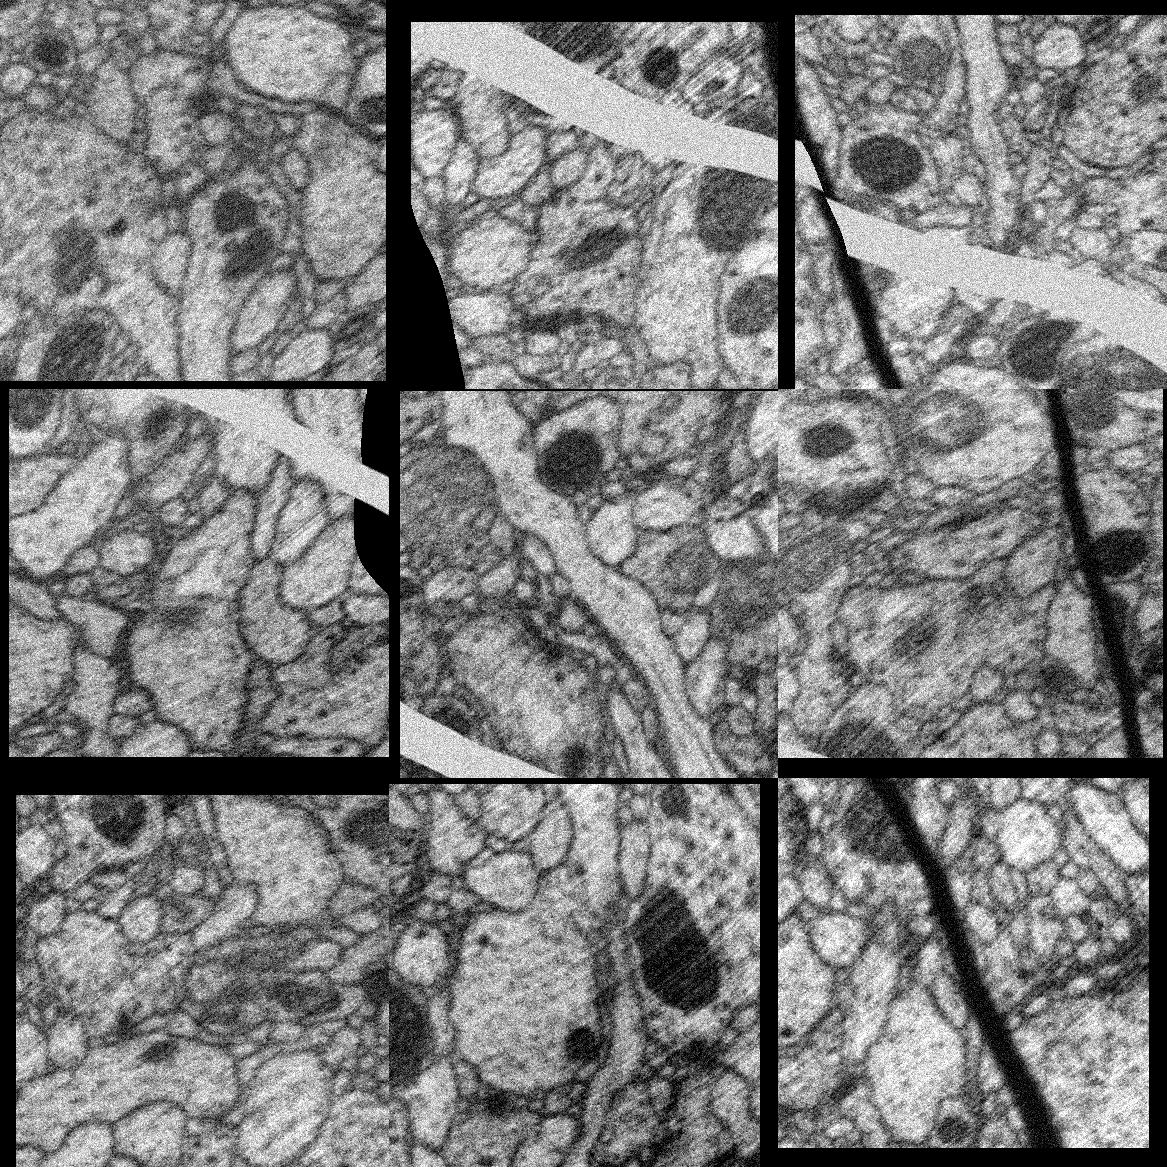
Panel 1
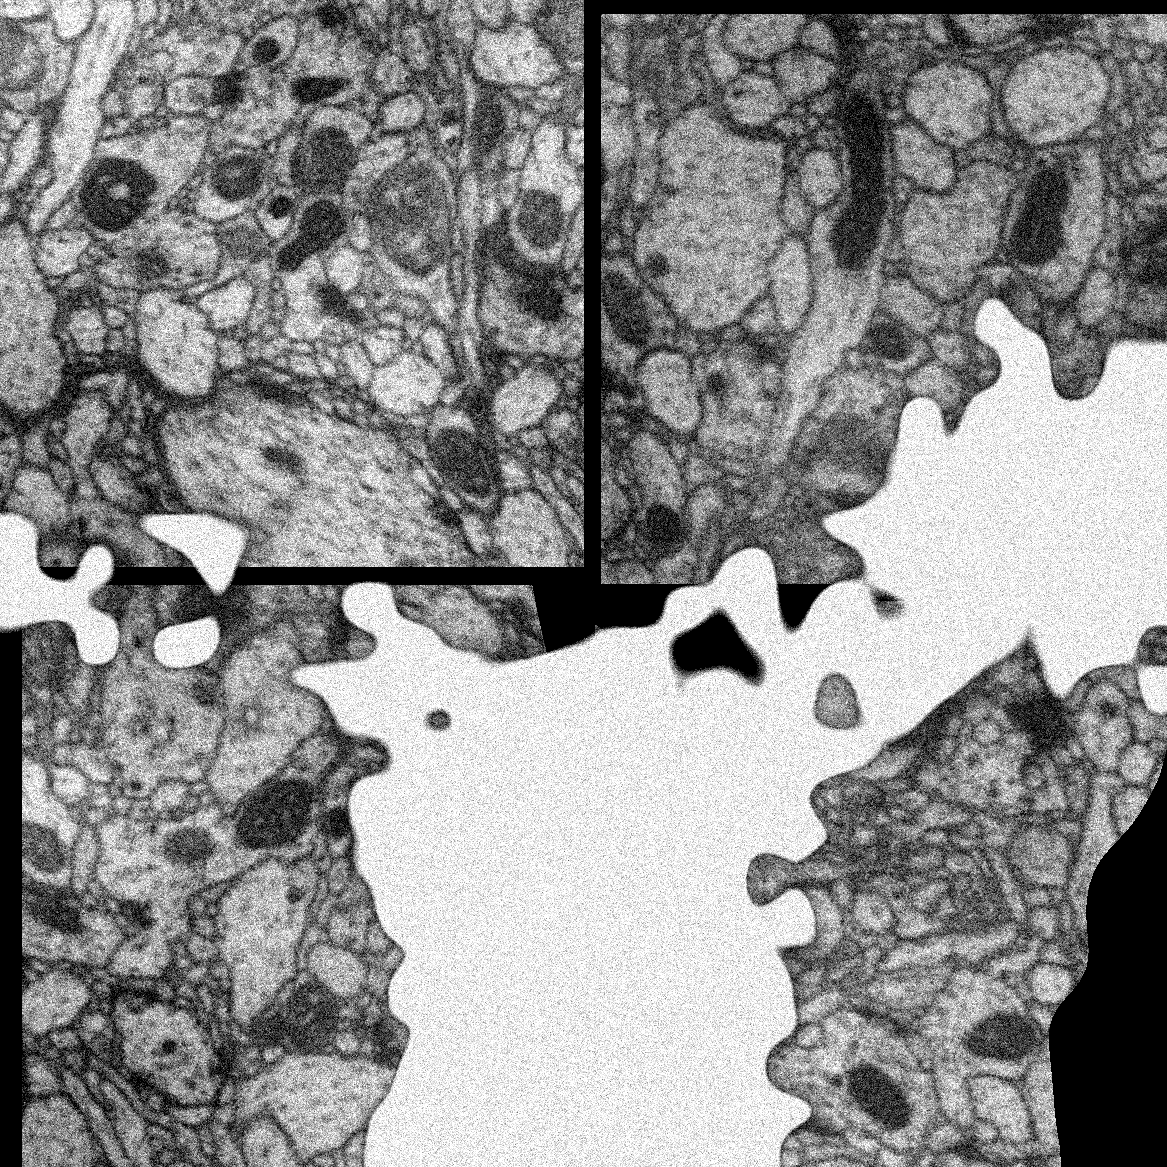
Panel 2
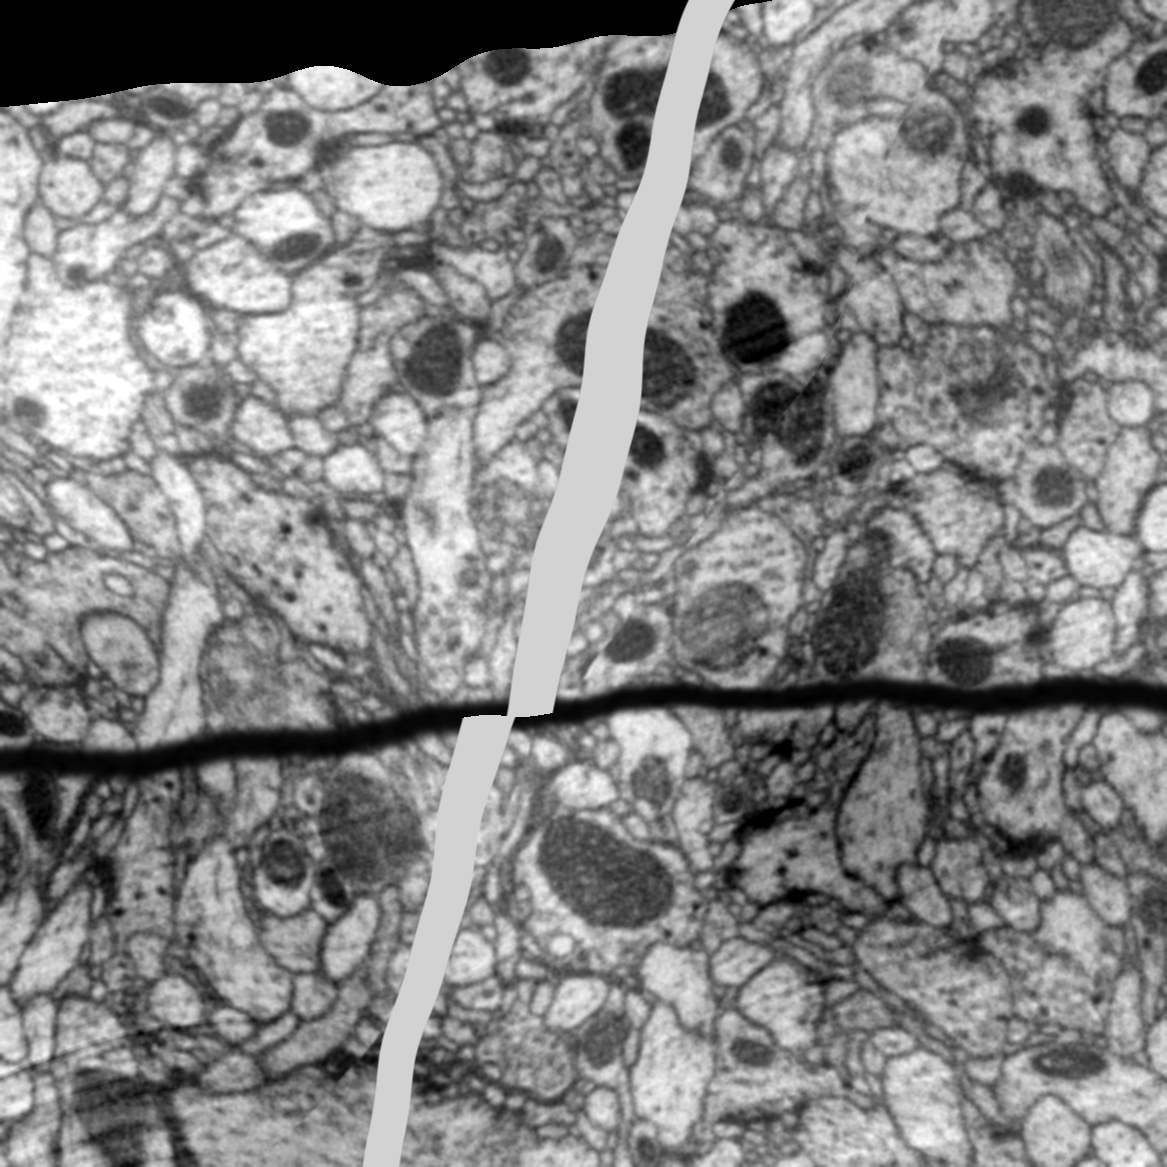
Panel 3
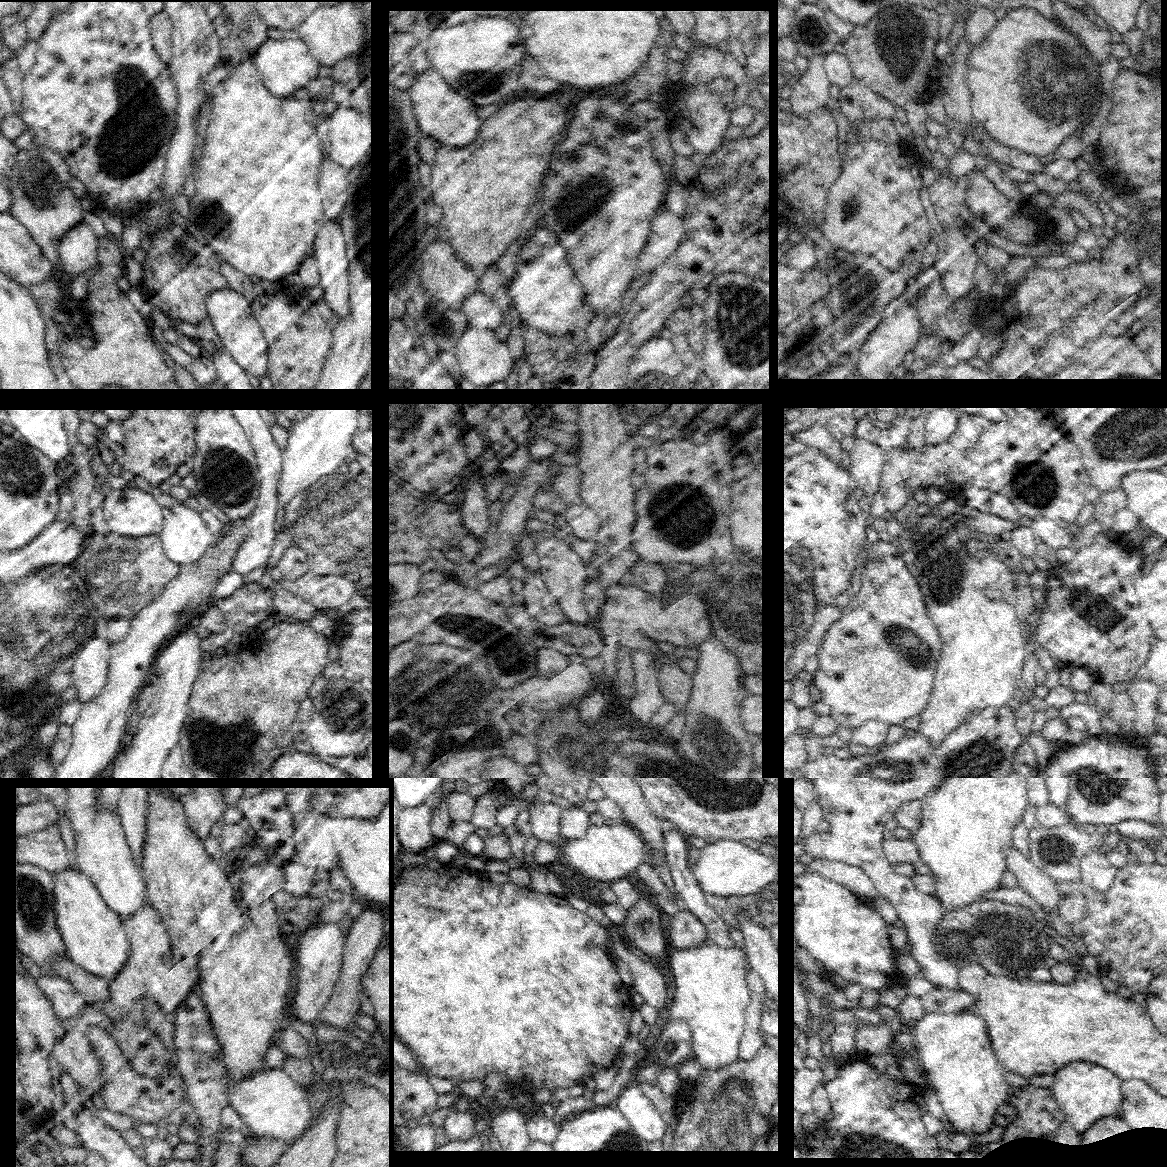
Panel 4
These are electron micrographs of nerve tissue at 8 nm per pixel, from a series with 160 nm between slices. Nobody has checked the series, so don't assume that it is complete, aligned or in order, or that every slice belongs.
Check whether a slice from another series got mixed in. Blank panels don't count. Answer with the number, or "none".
none

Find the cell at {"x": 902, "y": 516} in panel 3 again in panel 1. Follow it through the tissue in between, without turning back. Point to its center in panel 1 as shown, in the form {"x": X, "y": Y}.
{"x": 721, "y": 74}

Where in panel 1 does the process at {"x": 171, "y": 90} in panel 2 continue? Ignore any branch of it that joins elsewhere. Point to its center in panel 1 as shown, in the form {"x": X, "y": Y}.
{"x": 497, "y": 581}

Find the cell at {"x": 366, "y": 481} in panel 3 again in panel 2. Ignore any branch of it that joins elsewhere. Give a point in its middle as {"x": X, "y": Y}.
{"x": 936, "y": 387}

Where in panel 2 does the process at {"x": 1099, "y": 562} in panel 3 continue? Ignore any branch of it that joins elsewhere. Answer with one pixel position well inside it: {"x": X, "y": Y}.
{"x": 995, "y": 1100}

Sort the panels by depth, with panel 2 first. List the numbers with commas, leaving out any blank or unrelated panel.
2, 4, 1, 3

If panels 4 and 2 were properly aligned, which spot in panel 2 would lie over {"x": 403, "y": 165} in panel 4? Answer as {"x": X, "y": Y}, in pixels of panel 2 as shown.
{"x": 871, "y": 207}

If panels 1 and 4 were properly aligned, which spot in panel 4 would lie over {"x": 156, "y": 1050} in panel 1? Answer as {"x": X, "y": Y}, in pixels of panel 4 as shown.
{"x": 1080, "y": 995}

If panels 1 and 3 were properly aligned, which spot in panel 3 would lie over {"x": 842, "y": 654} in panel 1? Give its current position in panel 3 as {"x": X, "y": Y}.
{"x": 1056, "y": 391}

